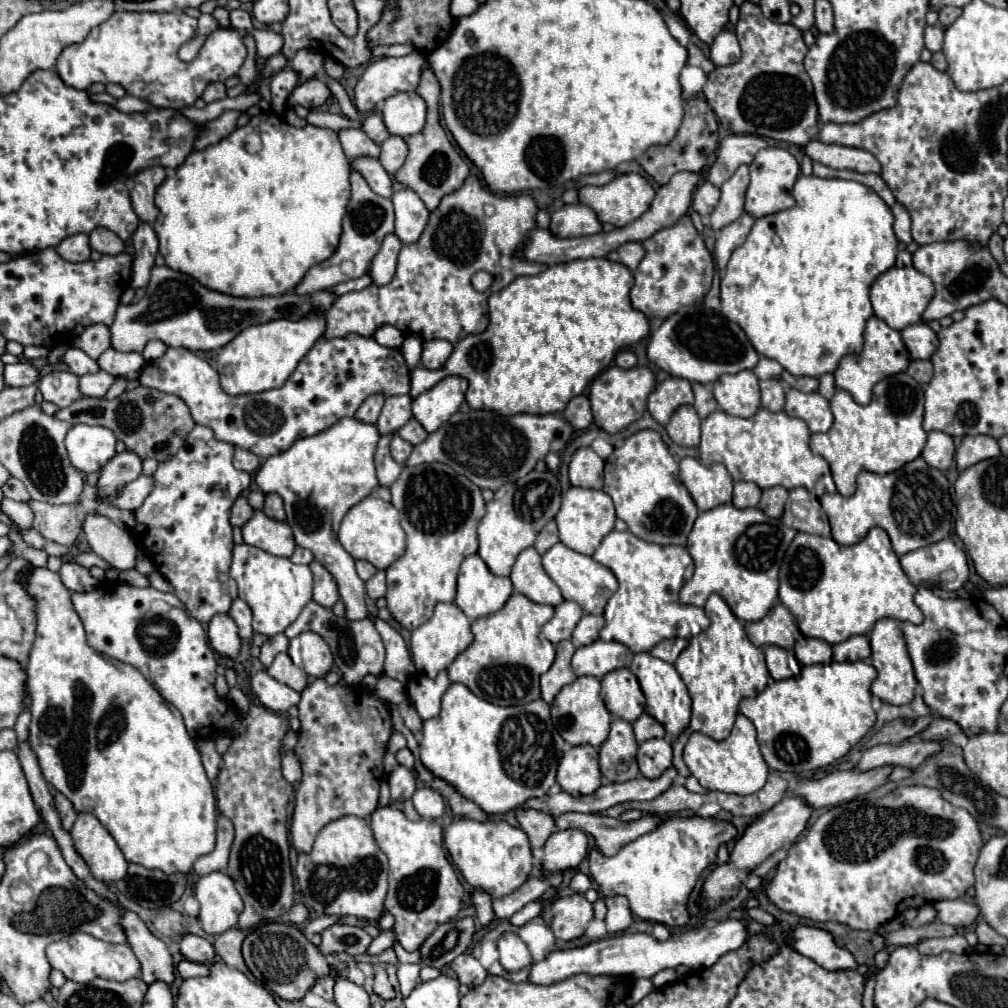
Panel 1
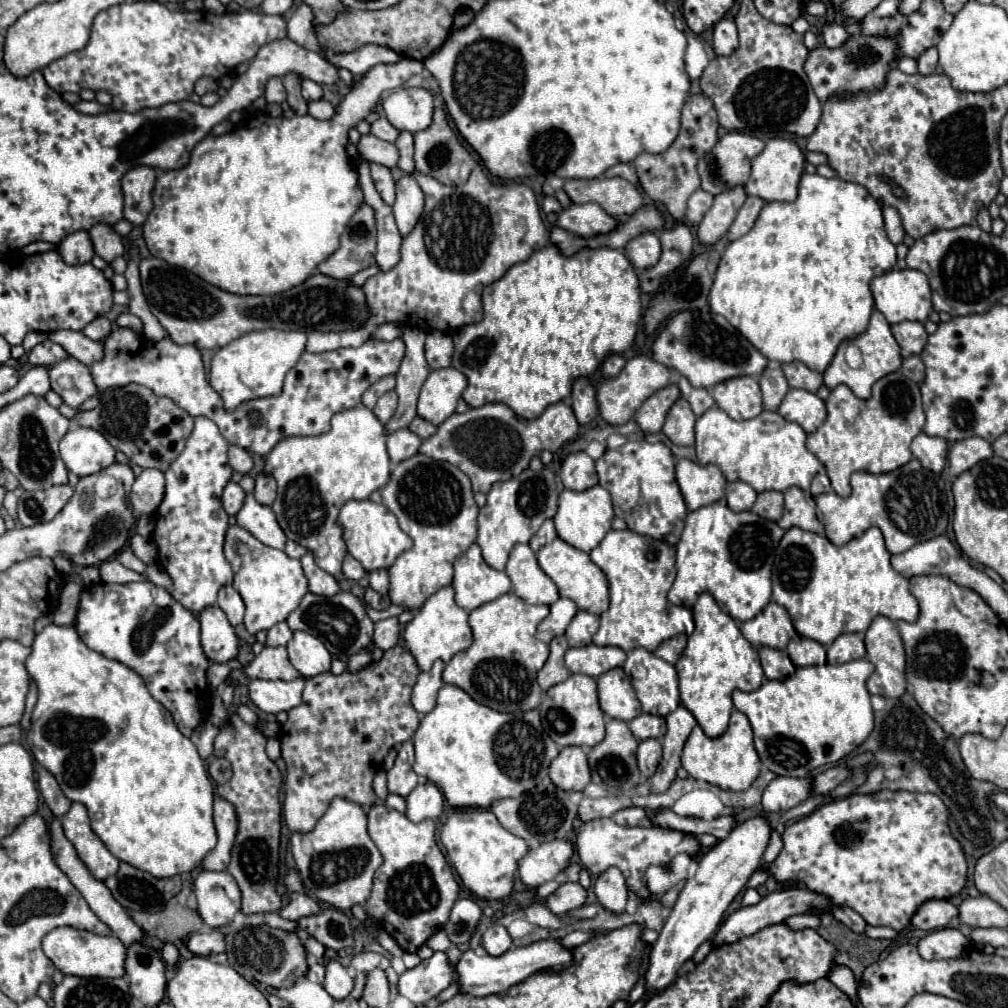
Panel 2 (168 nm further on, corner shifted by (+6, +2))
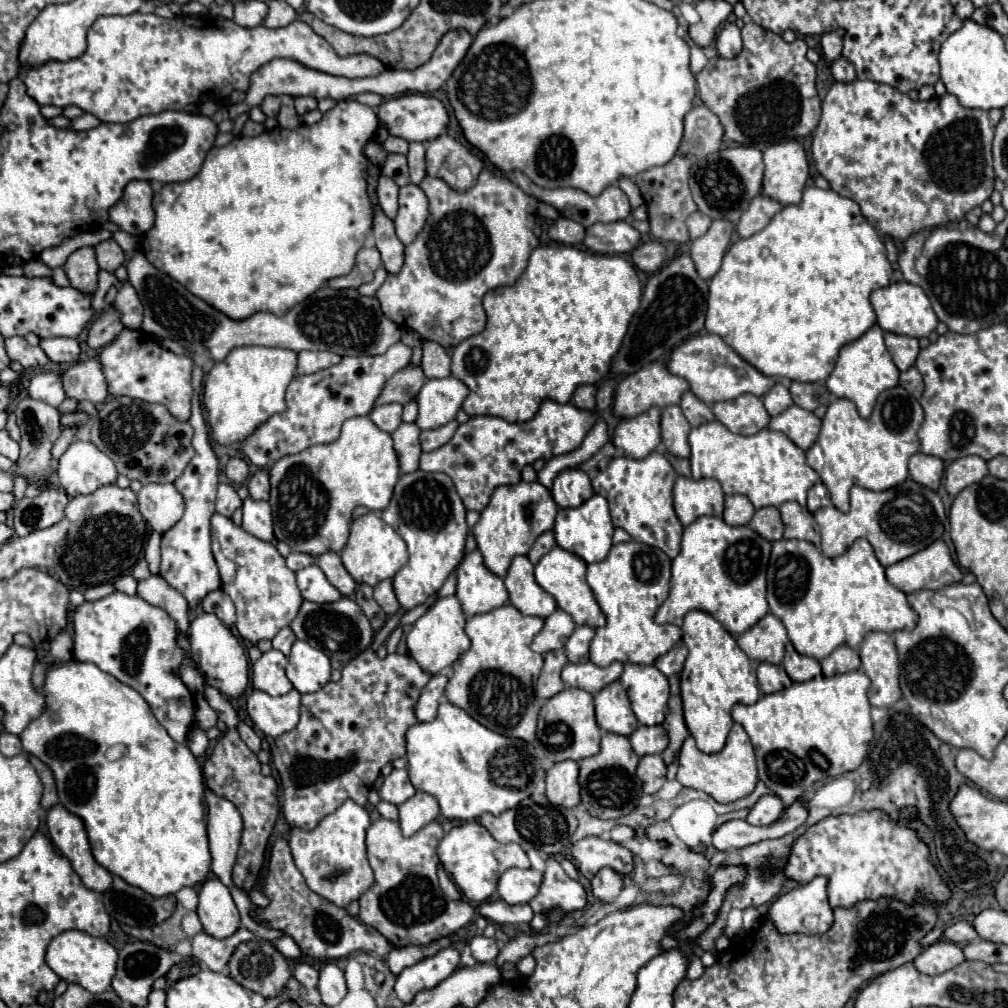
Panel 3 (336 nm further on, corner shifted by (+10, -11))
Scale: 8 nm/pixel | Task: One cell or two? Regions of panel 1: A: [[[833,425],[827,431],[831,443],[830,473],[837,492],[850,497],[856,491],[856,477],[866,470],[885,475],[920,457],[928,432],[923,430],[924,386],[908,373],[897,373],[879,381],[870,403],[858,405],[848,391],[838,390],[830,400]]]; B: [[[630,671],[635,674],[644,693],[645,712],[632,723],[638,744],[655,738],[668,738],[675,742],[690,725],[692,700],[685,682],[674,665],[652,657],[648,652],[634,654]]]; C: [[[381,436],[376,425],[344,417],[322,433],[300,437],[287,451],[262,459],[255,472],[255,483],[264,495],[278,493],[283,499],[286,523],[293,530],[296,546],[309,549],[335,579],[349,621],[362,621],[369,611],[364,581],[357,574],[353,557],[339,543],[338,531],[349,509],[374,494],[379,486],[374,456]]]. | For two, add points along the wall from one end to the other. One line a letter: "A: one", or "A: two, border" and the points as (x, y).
A: one
B: two, border (645, 712), (650, 714), (662, 726), (666, 737)
C: one

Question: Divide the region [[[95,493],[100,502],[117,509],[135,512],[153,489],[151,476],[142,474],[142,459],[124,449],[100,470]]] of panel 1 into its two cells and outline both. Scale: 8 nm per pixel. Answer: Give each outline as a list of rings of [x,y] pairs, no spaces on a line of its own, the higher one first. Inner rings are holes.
[[[124,449],[108,461],[100,470],[95,493],[97,497],[112,496],[123,484],[133,481],[142,475],[142,459],[134,451]]]
[[[142,474],[137,479],[123,484],[114,495],[99,498],[99,501],[117,509],[135,512],[153,489],[153,484],[151,476]]]

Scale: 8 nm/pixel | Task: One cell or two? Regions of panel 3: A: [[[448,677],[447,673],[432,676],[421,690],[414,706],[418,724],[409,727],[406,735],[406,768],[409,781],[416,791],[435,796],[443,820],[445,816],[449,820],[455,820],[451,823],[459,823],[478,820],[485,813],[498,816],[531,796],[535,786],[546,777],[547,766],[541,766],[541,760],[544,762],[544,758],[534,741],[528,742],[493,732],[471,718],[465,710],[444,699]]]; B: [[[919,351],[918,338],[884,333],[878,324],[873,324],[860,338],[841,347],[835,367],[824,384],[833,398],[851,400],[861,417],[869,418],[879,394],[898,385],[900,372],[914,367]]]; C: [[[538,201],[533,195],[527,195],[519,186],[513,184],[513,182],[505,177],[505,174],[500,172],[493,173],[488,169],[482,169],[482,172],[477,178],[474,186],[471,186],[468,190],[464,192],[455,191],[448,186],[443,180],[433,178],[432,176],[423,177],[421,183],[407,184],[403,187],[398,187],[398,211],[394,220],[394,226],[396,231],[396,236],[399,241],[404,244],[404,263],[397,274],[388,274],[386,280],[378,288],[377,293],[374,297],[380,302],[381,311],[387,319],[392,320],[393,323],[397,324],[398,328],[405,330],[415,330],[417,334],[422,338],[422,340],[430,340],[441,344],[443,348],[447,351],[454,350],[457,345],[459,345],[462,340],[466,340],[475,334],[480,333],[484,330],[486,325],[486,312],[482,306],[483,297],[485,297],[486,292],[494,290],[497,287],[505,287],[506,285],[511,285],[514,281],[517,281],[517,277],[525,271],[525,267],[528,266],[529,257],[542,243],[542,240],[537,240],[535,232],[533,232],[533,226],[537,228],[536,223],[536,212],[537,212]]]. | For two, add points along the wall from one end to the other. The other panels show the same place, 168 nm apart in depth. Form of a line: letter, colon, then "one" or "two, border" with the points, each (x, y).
A: two, border (444, 699), (438, 703), (436, 715), (432, 720), (418, 723)
B: two, border (884, 333), (884, 344), (894, 365), (900, 371)
C: two, border (418, 185), (427, 199), (426, 219), (415, 237), (404, 245)

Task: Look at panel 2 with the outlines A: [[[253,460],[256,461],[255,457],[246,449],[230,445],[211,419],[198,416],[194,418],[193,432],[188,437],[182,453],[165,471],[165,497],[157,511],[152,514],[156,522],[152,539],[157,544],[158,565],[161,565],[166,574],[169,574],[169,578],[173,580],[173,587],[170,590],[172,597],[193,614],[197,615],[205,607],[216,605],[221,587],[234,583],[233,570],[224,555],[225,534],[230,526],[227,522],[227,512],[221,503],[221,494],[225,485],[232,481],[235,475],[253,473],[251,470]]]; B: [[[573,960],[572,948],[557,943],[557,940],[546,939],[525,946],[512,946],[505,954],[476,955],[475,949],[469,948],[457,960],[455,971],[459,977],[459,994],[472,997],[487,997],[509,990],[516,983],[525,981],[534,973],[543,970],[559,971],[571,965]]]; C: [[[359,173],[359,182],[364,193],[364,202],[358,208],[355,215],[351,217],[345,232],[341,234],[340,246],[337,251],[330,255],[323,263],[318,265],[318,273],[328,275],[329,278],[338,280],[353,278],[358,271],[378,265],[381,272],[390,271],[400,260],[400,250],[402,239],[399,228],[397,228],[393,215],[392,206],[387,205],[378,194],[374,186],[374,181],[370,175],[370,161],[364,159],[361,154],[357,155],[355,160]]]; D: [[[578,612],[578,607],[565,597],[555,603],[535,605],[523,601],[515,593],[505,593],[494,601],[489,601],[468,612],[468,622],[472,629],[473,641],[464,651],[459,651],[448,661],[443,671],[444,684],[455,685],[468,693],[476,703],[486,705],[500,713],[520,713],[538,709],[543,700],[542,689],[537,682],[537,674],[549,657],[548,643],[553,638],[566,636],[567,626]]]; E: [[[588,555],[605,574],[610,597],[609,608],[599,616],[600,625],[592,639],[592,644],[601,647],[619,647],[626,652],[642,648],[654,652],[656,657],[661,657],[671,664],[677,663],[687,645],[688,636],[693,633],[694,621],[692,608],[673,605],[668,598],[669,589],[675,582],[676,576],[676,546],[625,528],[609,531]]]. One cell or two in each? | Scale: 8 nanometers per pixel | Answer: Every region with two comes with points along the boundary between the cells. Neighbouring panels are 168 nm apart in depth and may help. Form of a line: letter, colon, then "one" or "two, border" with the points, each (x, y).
A: two, border (230, 445), (227, 450), (227, 460), (235, 474)
B: one
C: two, border (364, 202), (370, 206), (375, 215), (374, 259), (376, 263)
D: two, border (550, 606), (548, 613), (536, 626), (535, 632), (535, 636), (547, 644)
E: two, border (688, 635), (679, 633), (671, 636), (654, 652)

